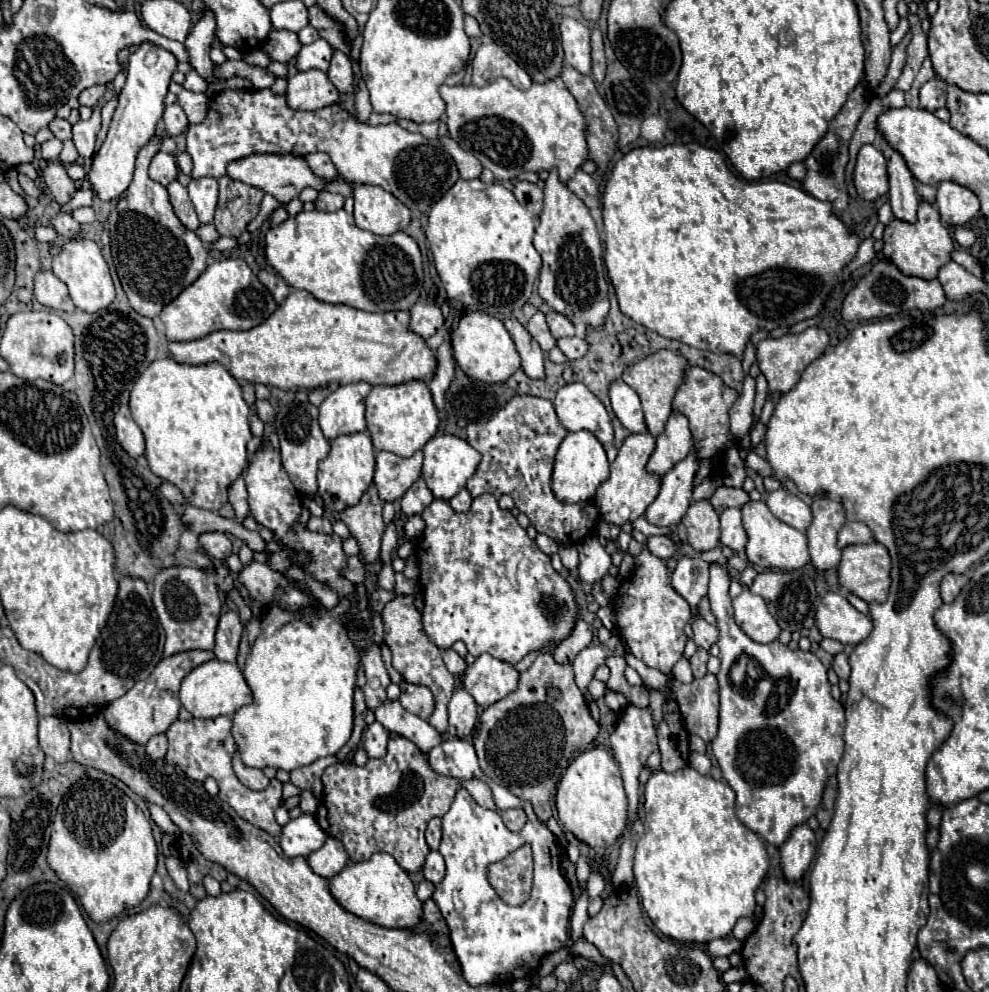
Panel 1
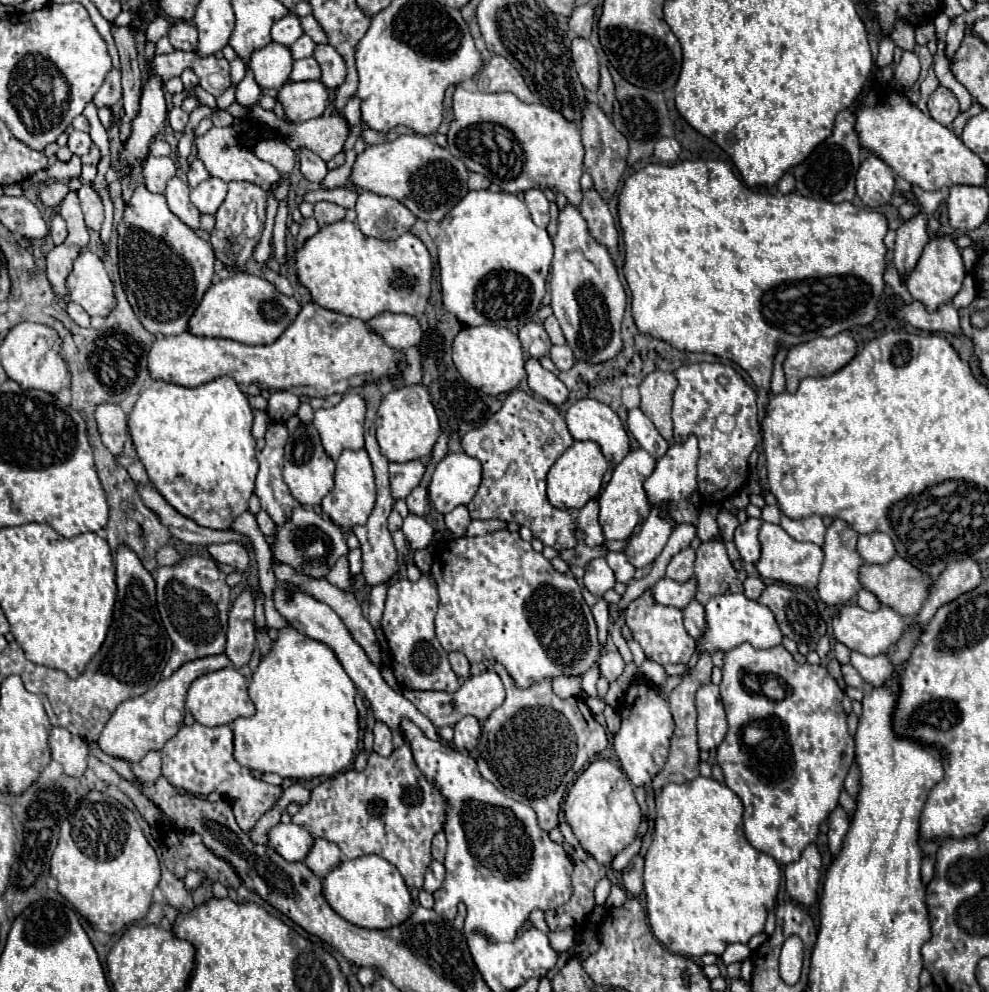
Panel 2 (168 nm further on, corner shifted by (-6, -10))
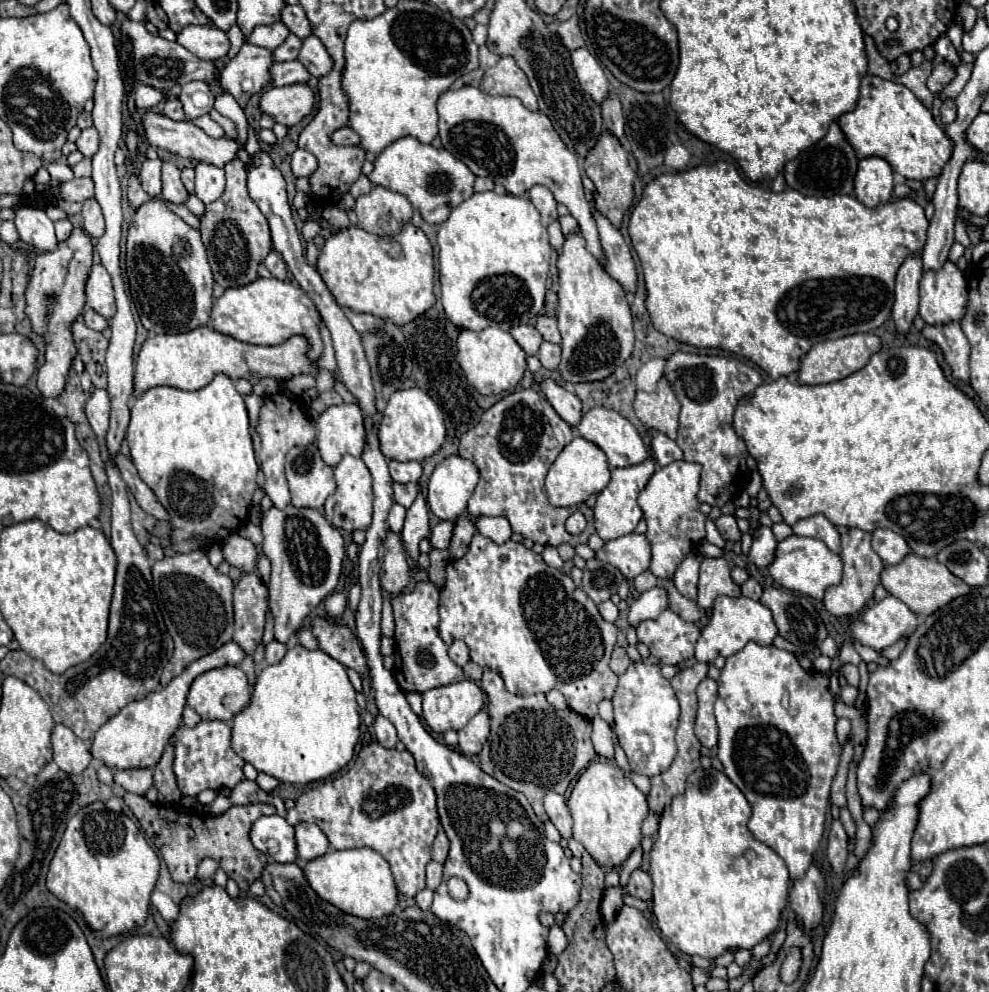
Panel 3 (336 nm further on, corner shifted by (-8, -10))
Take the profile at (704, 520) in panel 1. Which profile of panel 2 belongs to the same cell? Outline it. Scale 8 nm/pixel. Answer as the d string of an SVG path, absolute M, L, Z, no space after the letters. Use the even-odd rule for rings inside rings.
M702 543L696 551L696 599L706 605L710 597L724 593L742 593L742 583L726 555L724 543Z

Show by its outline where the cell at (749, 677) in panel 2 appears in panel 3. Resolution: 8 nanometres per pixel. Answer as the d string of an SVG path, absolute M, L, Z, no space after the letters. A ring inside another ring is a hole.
M748 643L742 651L728 657L718 681L718 701L714 705L720 729L718 759L722 761L728 779L752 805L752 817L748 821L750 833L784 859L790 879L804 875L820 845L830 805L830 785L842 755L834 729L834 695L828 687L830 673L804 671L792 653L776 649L774 645L764 647L758 643Z

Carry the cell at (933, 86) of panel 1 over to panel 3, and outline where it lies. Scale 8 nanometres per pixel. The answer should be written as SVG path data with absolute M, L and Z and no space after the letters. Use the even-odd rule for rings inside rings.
M944 99L942 101L940 119L942 119L942 125L950 125L956 119L956 101L954 99Z

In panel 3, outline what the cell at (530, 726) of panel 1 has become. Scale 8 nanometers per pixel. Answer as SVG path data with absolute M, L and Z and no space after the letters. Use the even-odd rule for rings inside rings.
M484 669L482 689L488 695L486 711L490 715L490 759L484 763L484 769L500 783L524 793L538 819L546 823L548 815L542 805L544 795L550 789L564 795L570 781L596 757L590 741L590 723L572 709L556 713L548 707L544 693L524 697L510 693L500 673L492 669Z

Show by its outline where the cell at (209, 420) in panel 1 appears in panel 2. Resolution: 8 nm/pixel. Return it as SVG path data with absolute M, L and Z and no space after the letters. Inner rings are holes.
M218 377L194 389L152 381L128 415L128 429L150 483L180 515L202 527L222 531L230 529L232 521L248 509L248 499L254 491L258 473L256 441L250 433L252 409L232 377Z

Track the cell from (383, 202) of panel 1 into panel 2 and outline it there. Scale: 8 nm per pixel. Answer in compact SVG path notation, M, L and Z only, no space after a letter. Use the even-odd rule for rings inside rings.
M360 191L356 201L358 227L366 237L396 239L410 231L416 217L408 207L390 197L380 197L370 191Z

